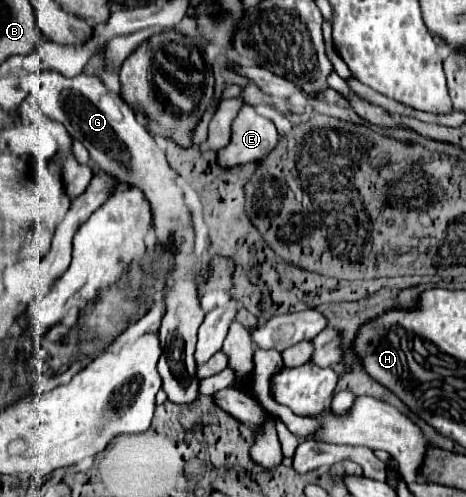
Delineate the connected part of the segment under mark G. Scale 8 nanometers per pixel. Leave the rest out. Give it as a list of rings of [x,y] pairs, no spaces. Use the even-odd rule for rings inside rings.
[[[43,72],[41,84],[35,86],[33,96],[39,102],[39,108],[51,120],[61,122],[67,128],[67,132],[73,136],[73,140],[79,140],[87,148],[91,160],[99,166],[99,170],[107,170],[107,174],[115,174],[115,178],[119,178],[119,184],[135,186],[135,188],[143,190],[143,196],[147,196],[147,202],[151,204],[151,212],[153,212],[155,236],[157,236],[159,244],[163,248],[171,250],[171,254],[173,254],[173,274],[171,274],[167,292],[163,296],[165,316],[163,316],[161,328],[159,328],[159,344],[161,344],[163,354],[159,358],[157,370],[159,370],[161,380],[163,380],[163,390],[167,392],[171,402],[175,402],[175,404],[193,402],[199,396],[199,390],[197,390],[199,380],[195,376],[197,366],[195,366],[195,360],[193,360],[193,352],[195,352],[195,344],[197,344],[197,328],[201,326],[205,312],[199,304],[199,292],[197,292],[199,290],[199,278],[195,276],[195,264],[197,264],[195,246],[193,246],[195,228],[193,228],[193,222],[191,222],[191,210],[183,202],[183,190],[177,186],[177,172],[171,170],[171,166],[165,160],[165,152],[157,146],[155,138],[147,132],[147,128],[137,120],[135,112],[121,100],[121,96],[117,92],[111,94],[99,78],[85,76],[85,74],[79,74],[75,78],[65,78],[65,76],[59,76],[57,72]]]

